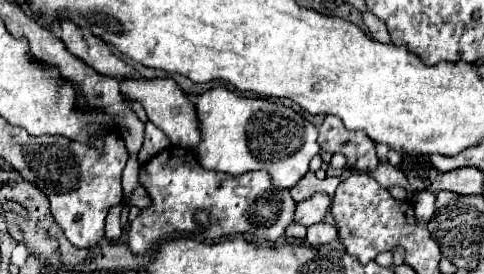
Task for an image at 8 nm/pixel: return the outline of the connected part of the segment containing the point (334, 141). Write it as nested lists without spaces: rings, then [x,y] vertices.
[[[325,116],[317,142],[327,154],[343,154],[347,166],[353,166],[359,172],[371,172],[379,164],[375,142],[361,130],[347,130],[337,116]]]

